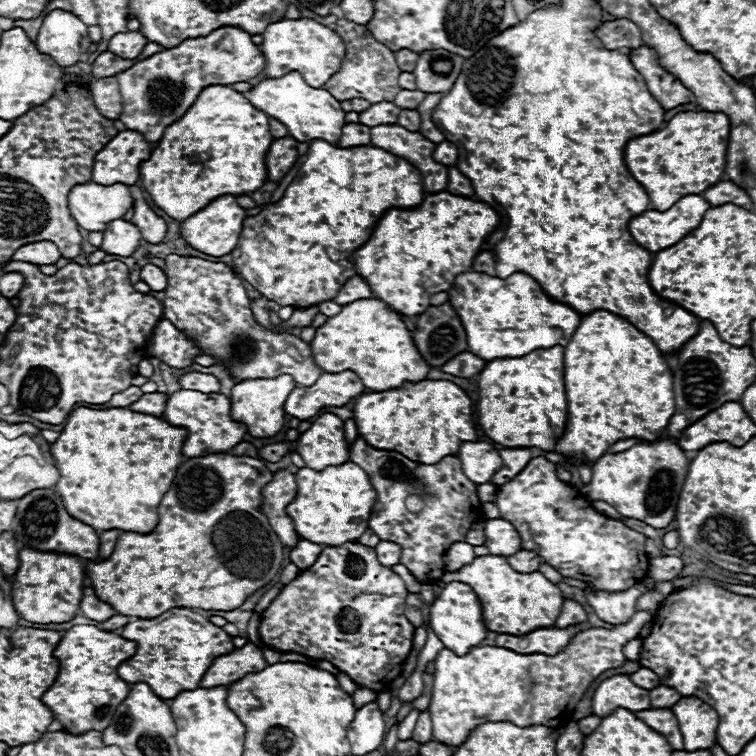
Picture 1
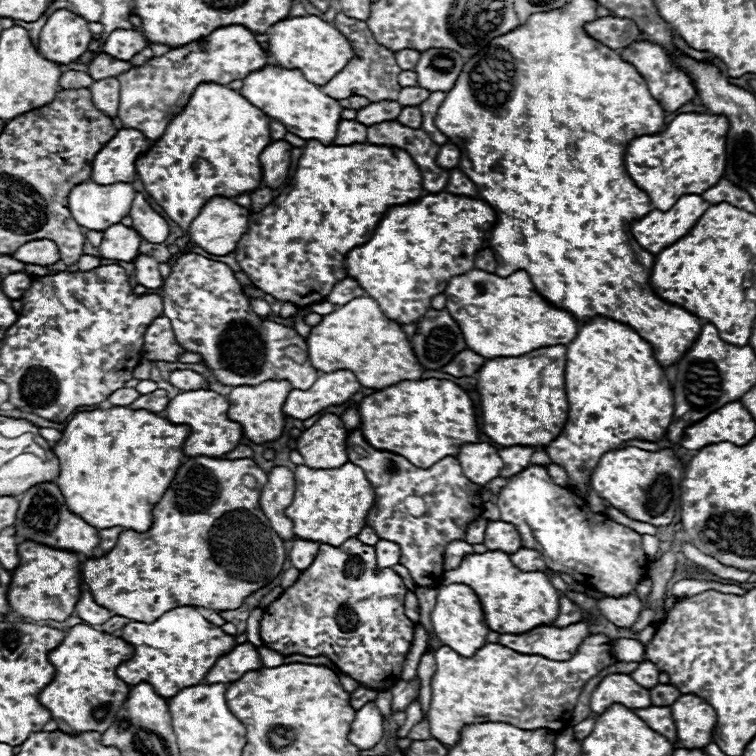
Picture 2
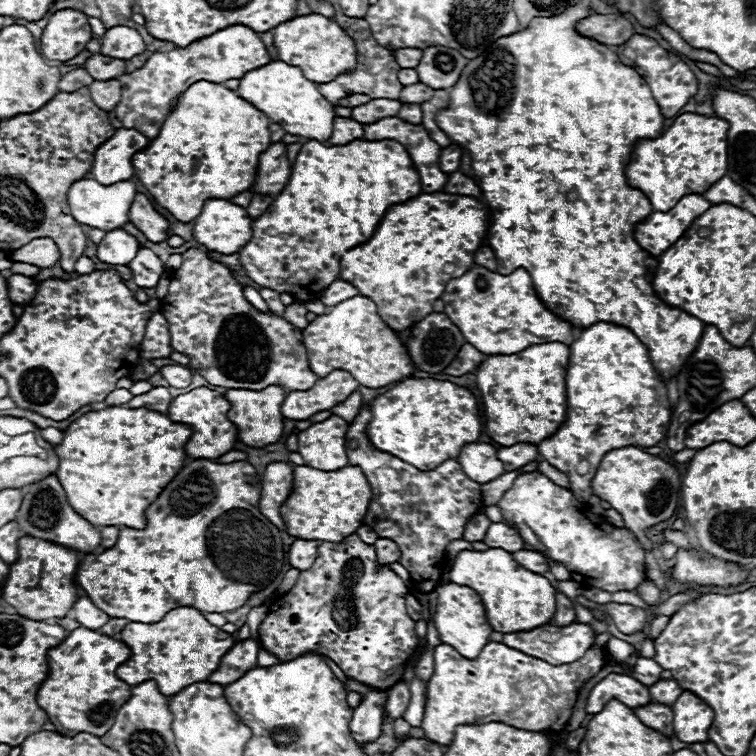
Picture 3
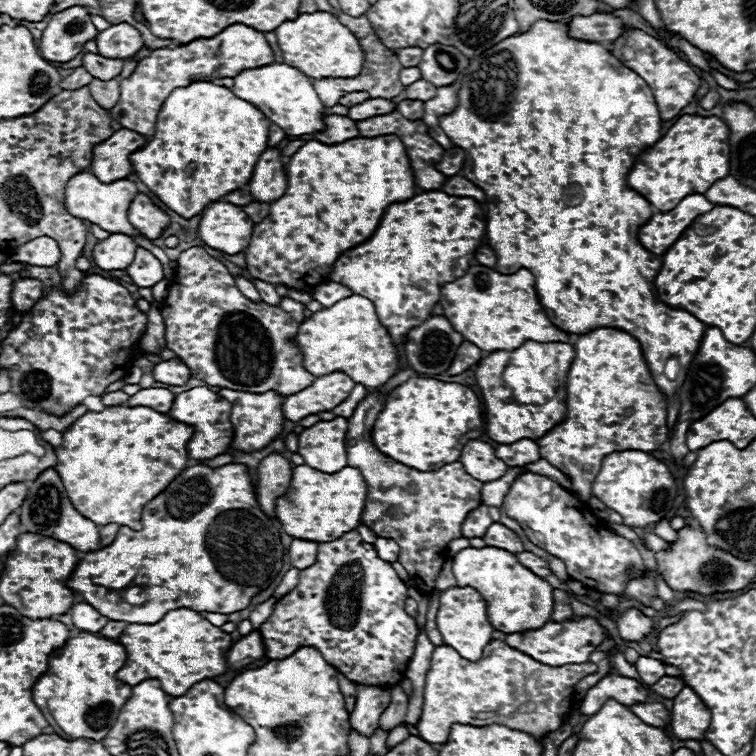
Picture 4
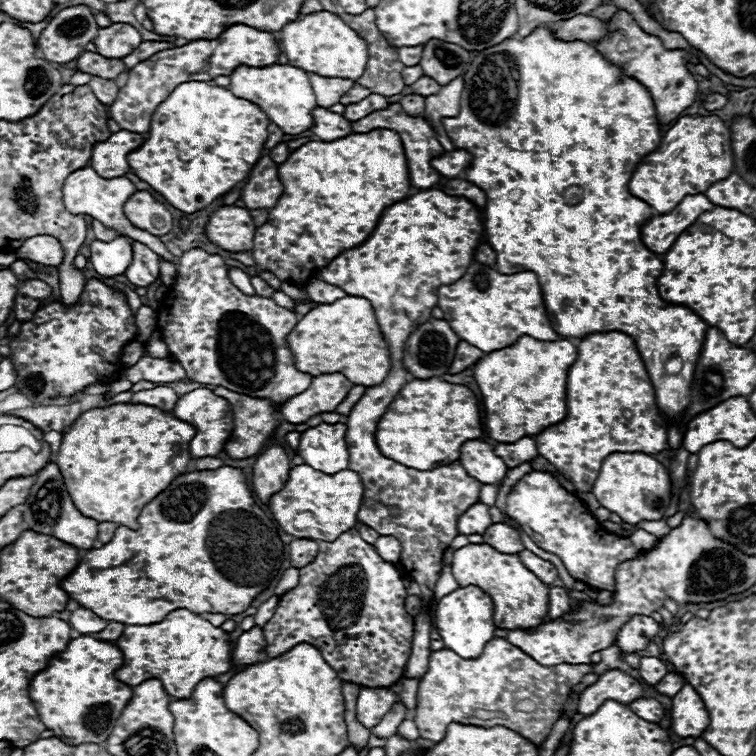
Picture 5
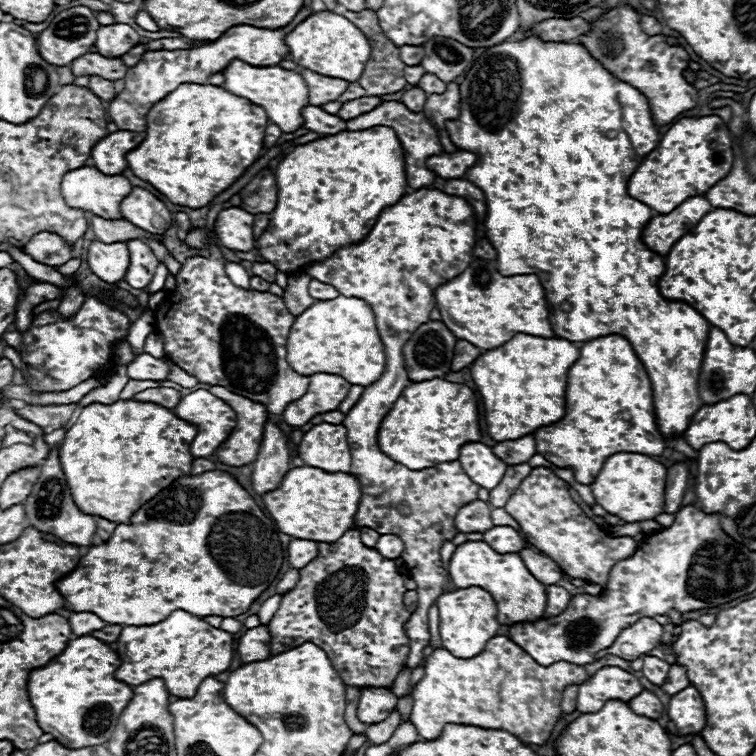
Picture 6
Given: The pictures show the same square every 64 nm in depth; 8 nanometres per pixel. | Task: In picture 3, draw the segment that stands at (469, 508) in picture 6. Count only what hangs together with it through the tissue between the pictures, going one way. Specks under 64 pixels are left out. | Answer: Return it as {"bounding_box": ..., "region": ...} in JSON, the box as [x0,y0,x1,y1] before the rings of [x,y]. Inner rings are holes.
{"bounding_box":[464,512,492,542],"region":[[[482,512],[474,514],[474,516],[466,522],[466,526],[464,526],[464,540],[468,540],[468,542],[484,540],[484,534],[486,534],[486,530],[488,530],[488,524],[492,524],[492,522],[488,520],[486,514],[482,514]]]}

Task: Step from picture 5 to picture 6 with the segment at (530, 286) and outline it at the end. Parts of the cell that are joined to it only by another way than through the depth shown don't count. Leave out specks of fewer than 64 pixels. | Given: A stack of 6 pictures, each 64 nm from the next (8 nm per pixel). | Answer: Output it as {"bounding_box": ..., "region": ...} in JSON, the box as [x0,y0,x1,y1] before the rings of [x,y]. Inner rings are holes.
{"bounding_box":[434,258,552,350],"region":[[[474,258],[472,264],[456,278],[440,284],[434,292],[436,308],[442,314],[442,322],[448,330],[470,344],[490,350],[508,342],[518,332],[552,338],[552,326],[548,320],[546,294],[540,280],[528,276],[502,276],[496,262]]]}

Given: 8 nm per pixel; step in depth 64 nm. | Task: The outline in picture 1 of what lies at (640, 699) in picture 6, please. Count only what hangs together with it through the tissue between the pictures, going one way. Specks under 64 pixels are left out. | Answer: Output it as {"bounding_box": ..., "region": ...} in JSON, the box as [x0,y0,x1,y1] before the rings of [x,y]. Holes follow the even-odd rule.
{"bounding_box":[634,708,684,750],"region":[[[650,708],[650,710],[634,712],[634,714],[640,720],[644,720],[652,730],[660,732],[674,750],[676,748],[684,748],[682,746],[682,734],[680,734],[678,724],[676,724],[676,716],[672,714],[670,708]]]}

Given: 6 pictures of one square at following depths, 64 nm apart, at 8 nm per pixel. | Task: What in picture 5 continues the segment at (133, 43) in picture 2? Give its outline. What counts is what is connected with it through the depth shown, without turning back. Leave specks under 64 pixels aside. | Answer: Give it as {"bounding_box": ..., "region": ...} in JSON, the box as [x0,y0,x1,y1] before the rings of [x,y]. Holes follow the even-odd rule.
{"bounding_box":[94,24,142,56],"region":[[[112,24],[108,28],[100,28],[94,40],[96,52],[102,56],[128,56],[142,42],[136,28],[130,24]]]}

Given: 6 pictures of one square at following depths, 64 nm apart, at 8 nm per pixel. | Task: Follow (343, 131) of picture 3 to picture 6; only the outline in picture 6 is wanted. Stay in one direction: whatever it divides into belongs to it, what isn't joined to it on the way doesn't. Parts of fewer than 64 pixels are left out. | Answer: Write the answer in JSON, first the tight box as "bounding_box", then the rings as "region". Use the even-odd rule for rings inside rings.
{"bounding_box":[302,106,346,136],"region":[[[306,106],[306,108],[302,108],[302,118],[304,118],[304,124],[302,124],[304,128],[320,132],[320,134],[326,134],[326,136],[346,130],[342,118],[324,112],[320,106]]]}

